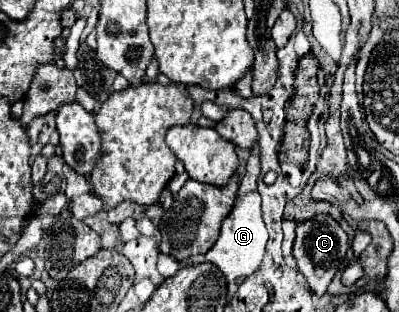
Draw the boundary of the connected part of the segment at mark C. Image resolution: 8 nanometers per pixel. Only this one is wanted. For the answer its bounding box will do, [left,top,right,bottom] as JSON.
[294,214,348,296]

